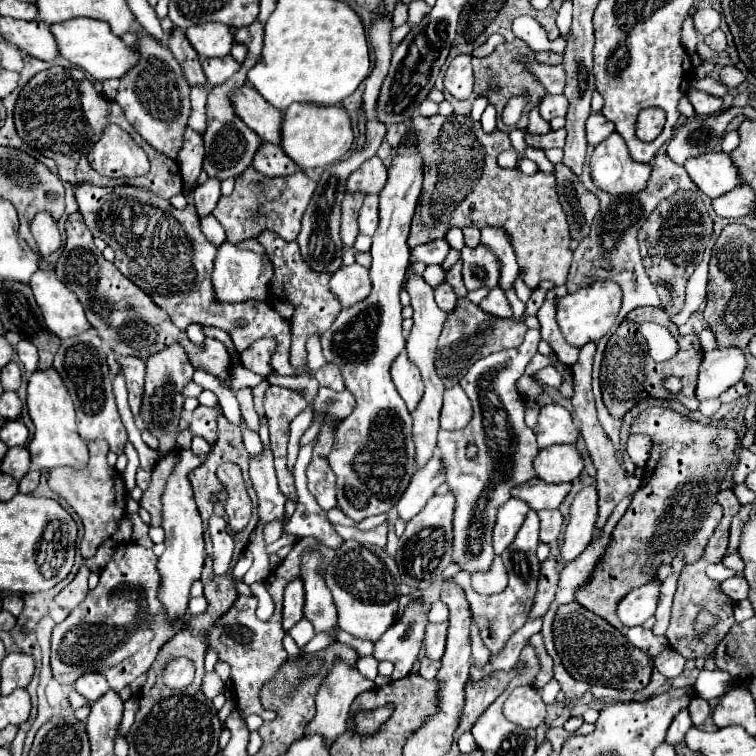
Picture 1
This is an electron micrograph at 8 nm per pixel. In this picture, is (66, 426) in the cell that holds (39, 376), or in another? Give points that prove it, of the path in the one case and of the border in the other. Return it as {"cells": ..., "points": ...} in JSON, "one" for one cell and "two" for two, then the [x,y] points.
{"cells":"one","points":[[48,406]]}

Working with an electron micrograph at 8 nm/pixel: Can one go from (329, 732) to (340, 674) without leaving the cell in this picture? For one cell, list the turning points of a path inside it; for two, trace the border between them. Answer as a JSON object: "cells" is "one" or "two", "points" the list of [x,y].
{"cells":"one","points":[[334,703]]}

